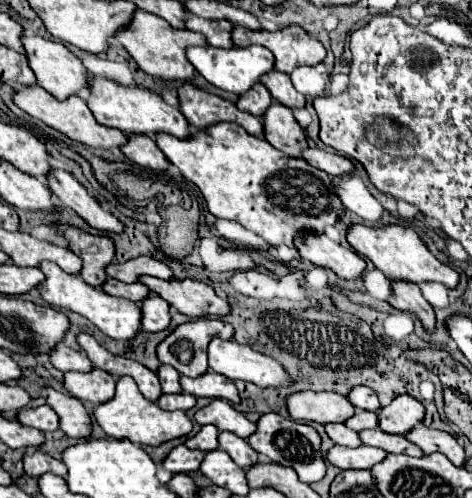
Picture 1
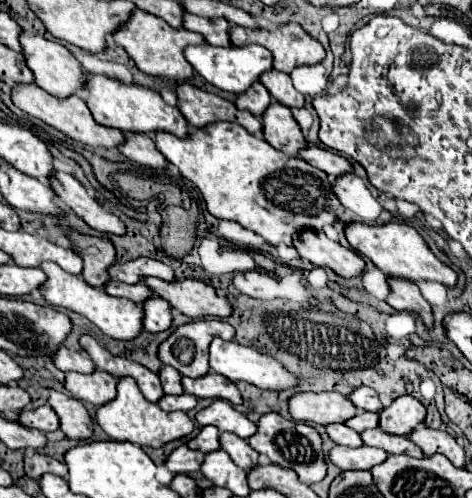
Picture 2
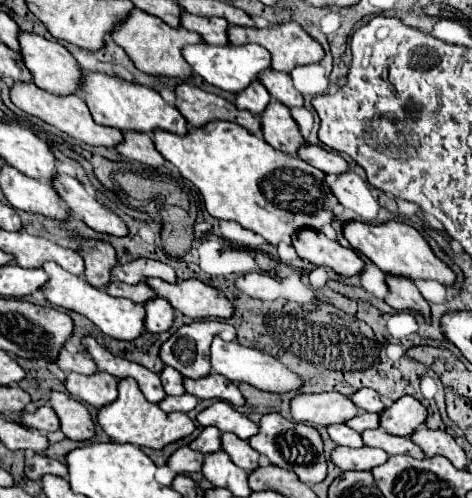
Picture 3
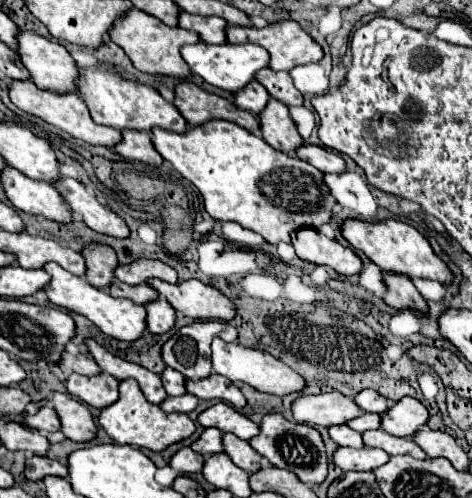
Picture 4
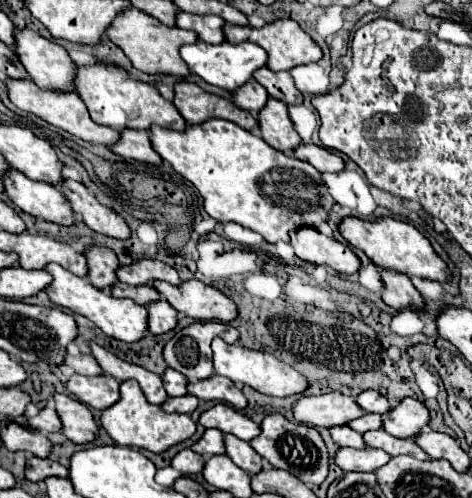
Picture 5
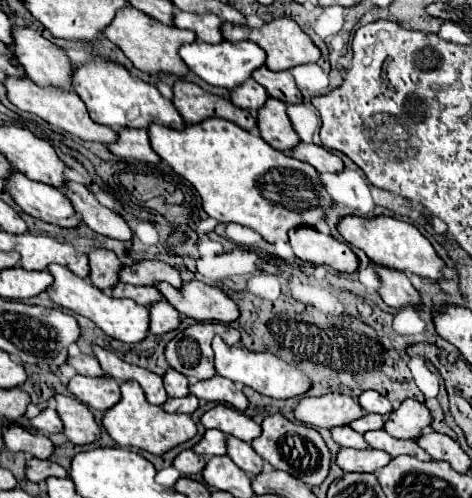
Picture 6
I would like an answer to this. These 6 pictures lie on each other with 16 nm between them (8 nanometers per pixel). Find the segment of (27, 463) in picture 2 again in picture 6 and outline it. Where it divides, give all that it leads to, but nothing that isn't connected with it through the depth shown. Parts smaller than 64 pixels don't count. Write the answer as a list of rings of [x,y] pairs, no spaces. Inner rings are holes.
[[[32,458],[32,460],[28,460],[28,464],[26,464],[26,476],[28,476],[30,482],[44,482],[44,480],[50,478],[50,476],[66,478],[66,470],[64,470],[62,466],[58,466],[56,462],[52,462],[52,460]]]

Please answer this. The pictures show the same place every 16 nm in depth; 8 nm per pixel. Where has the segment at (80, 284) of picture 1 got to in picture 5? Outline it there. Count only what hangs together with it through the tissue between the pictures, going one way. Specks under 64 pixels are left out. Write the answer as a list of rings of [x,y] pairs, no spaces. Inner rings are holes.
[[[48,264],[46,270],[54,278],[52,284],[46,288],[46,292],[56,306],[68,308],[74,314],[82,314],[82,316],[90,318],[104,334],[108,334],[110,338],[122,340],[122,342],[138,342],[148,332],[148,310],[146,310],[146,306],[140,306],[140,304],[126,300],[126,298],[114,298],[114,296],[106,294],[104,290],[94,288],[86,278],[74,276],[66,268],[62,268],[60,264]]]

